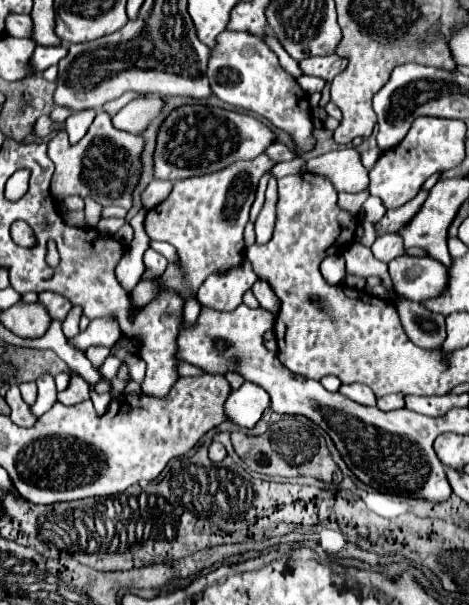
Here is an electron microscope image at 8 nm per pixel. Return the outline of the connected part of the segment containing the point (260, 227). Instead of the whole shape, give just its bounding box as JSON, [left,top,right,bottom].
[254,178,278,244]

